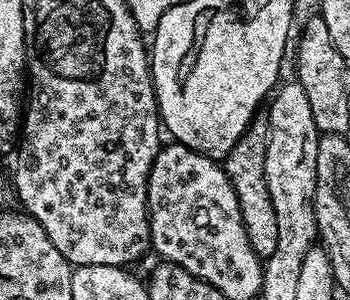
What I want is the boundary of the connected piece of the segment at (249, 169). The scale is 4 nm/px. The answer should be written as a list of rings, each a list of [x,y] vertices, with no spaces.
[[[265,118],[253,120],[244,135],[239,139],[234,149],[229,151],[224,160],[224,168],[234,185],[235,195],[238,197],[239,209],[242,212],[242,221],[246,226],[246,235],[250,240],[251,248],[262,261],[272,257],[278,244],[276,214],[268,193],[264,175],[264,163],[268,143],[268,123]]]

